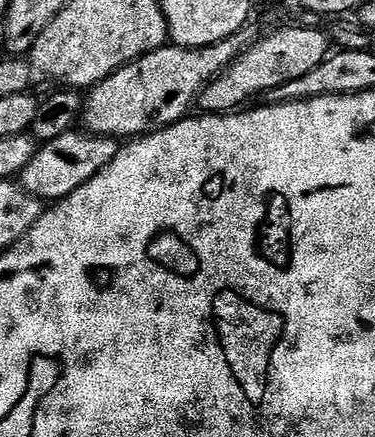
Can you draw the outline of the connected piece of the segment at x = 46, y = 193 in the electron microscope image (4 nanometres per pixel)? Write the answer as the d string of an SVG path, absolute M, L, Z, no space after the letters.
M83 130L67 132L37 147L34 158L30 158L30 162L26 162L20 172L18 183L42 202L61 200L74 194L78 186L86 186L86 182L90 182L98 170L110 166L117 147L117 141L110 136L94 136Z

